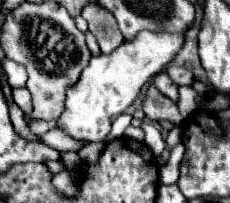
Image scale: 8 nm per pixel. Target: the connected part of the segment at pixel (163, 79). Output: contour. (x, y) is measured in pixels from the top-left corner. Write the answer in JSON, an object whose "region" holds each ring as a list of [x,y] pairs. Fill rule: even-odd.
{"region":[[[159,73],[157,77],[155,77],[155,81],[153,81],[155,85],[157,85],[157,89],[159,91],[163,91],[169,99],[173,99],[173,101],[177,101],[179,99],[179,93],[177,93],[177,85],[169,79],[169,75],[167,73]]]}

